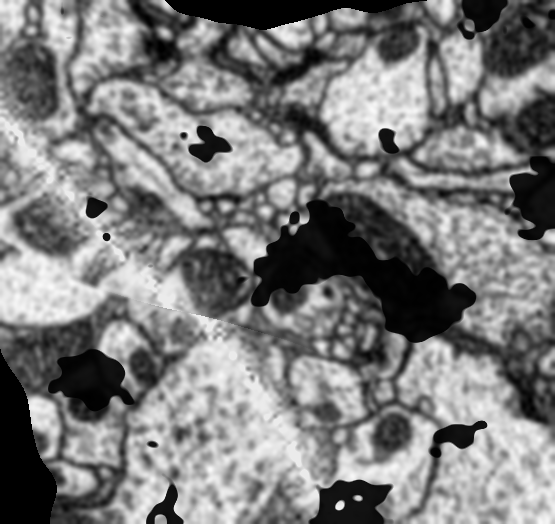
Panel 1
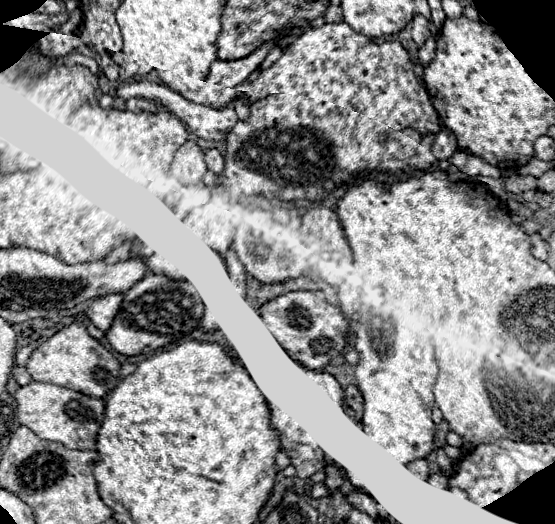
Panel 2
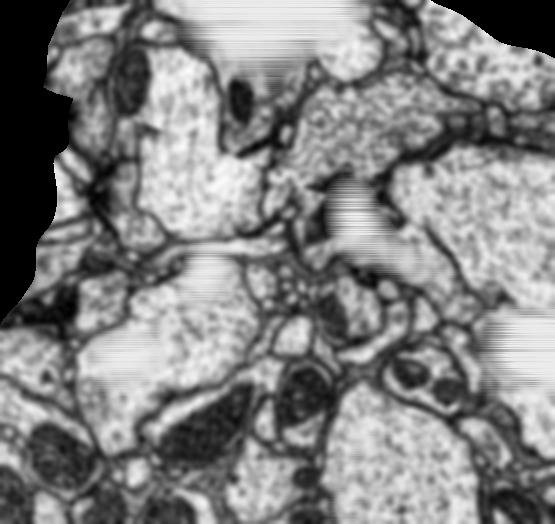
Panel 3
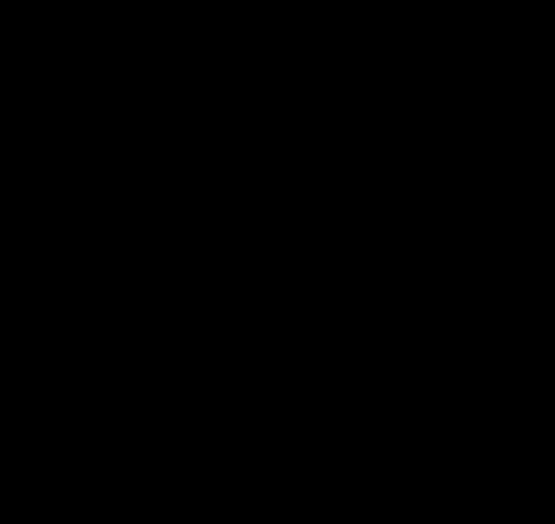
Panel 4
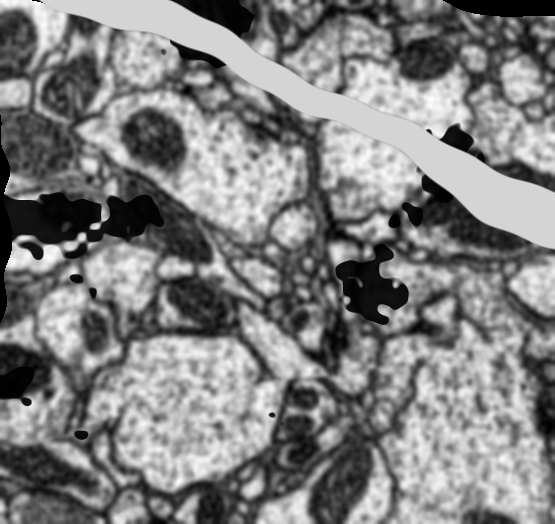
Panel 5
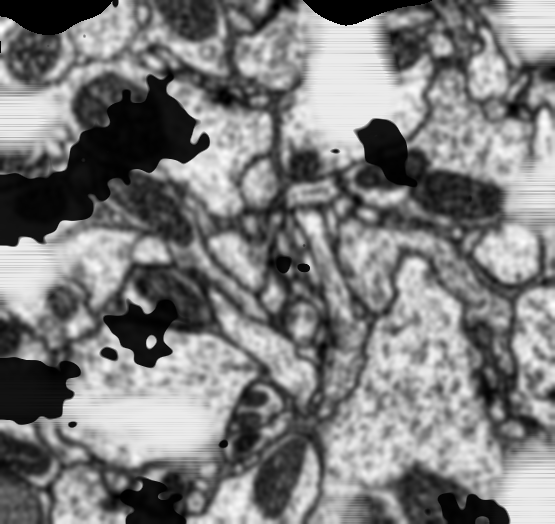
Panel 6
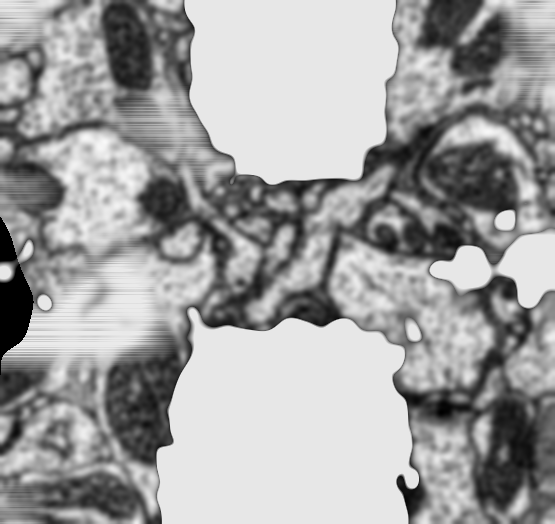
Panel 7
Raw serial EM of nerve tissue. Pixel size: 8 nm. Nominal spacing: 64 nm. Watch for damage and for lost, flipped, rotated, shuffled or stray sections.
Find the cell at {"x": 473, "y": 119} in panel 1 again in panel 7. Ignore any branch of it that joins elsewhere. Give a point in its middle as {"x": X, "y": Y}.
{"x": 34, "y": 57}

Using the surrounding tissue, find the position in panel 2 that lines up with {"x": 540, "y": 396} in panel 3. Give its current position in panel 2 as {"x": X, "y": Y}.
{"x": 392, "y": 396}

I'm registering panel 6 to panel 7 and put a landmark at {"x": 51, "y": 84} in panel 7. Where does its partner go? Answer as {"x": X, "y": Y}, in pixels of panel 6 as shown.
{"x": 470, "y": 112}

